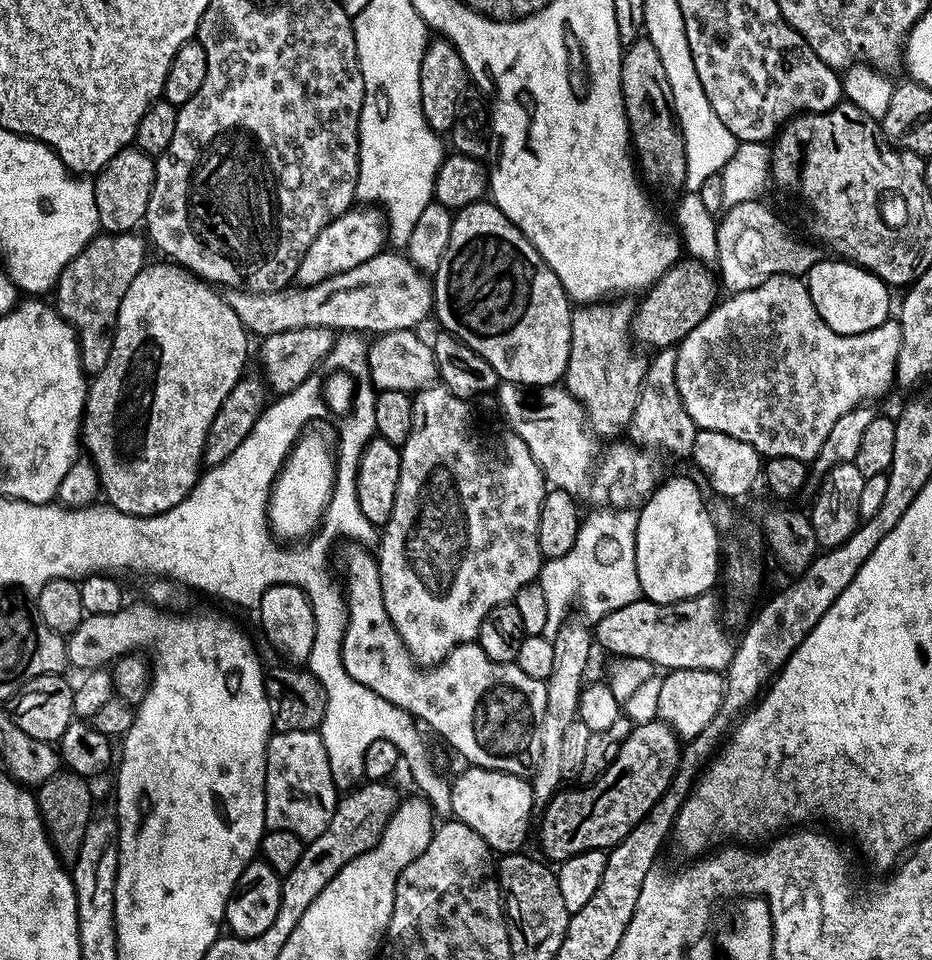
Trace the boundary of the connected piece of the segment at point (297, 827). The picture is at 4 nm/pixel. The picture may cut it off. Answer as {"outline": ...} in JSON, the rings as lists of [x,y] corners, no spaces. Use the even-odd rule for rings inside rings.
{"outline":[[[319,731],[276,732],[268,740],[268,761],[266,762],[266,786],[264,787],[264,827],[268,830],[290,830],[307,842],[318,838],[336,813],[338,789],[330,774],[330,762],[326,746]]]}

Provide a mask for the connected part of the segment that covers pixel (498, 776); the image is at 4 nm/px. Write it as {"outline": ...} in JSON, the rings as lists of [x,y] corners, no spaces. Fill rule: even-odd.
{"outline":[[[468,766],[465,769],[457,780],[451,781],[452,816],[470,826],[470,830],[482,834],[493,853],[511,854],[521,851],[528,840],[528,827],[534,824],[531,783],[523,776],[489,768]]]}

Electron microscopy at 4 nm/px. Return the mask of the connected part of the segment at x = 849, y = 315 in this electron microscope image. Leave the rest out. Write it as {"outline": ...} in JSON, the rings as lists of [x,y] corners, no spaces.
{"outline":[[[825,258],[817,262],[807,272],[806,283],[818,314],[826,326],[838,334],[849,336],[869,332],[889,319],[888,307],[892,304],[888,297],[889,285],[879,280],[874,273],[843,258]]]}

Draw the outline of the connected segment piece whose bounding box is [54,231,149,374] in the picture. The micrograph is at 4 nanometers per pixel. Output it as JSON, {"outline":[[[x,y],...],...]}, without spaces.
{"outline":[[[135,231],[98,234],[56,279],[54,307],[60,317],[76,330],[76,339],[80,341],[80,363],[85,373],[95,374],[106,366],[106,358],[110,358],[112,349],[118,306],[122,306],[122,297],[126,290],[130,290],[130,282],[134,282],[146,263],[144,255],[149,245],[143,235],[136,235],[140,234]]]}

